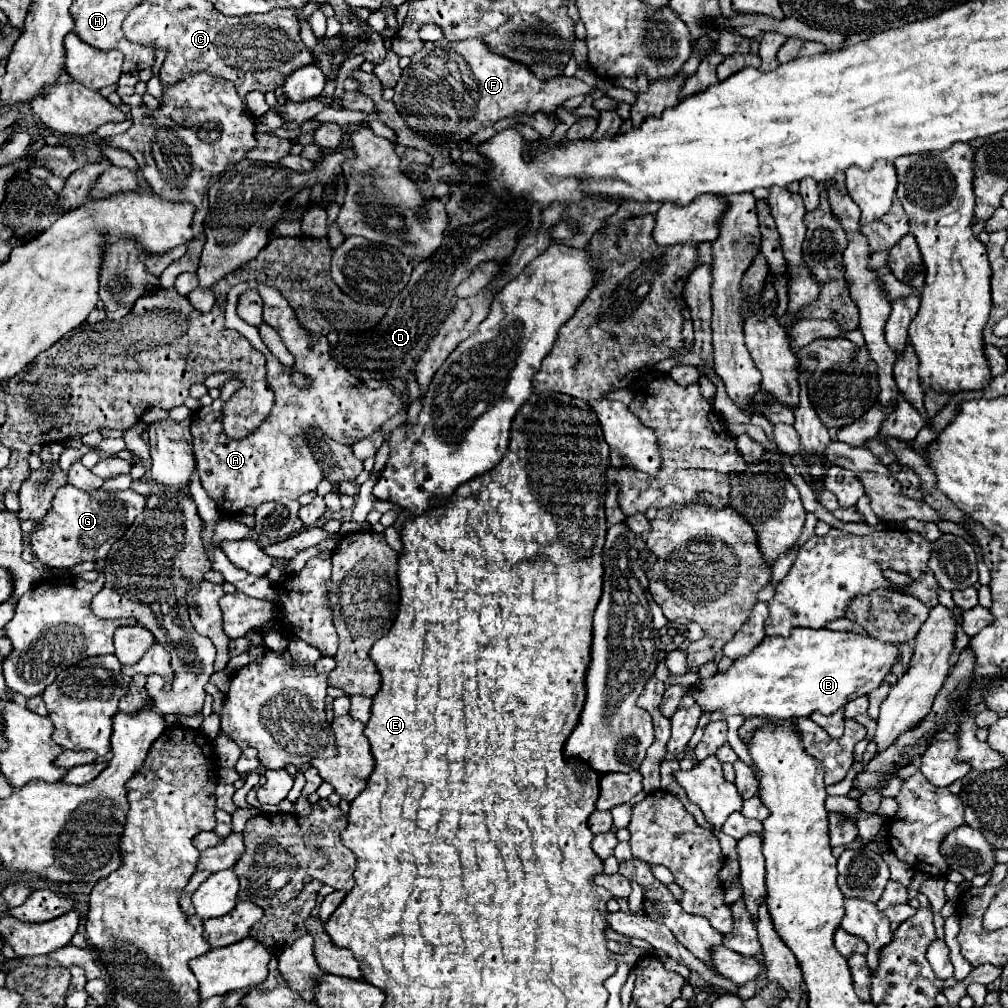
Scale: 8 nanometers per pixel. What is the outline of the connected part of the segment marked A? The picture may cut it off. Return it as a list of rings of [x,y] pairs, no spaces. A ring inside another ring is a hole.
[[[243,282],[233,286],[227,292],[225,324],[229,324],[227,328],[241,332],[251,345],[264,355],[266,378],[275,394],[275,404],[267,420],[261,424],[261,428],[257,428],[253,434],[247,434],[241,440],[231,440],[223,432],[221,422],[225,398],[231,398],[231,394],[239,388],[237,380],[227,380],[219,388],[221,396],[213,400],[211,406],[203,406],[191,416],[193,452],[201,476],[201,486],[209,492],[209,496],[217,502],[219,508],[227,508],[229,516],[239,514],[241,508],[247,506],[257,508],[263,502],[279,500],[283,496],[297,500],[301,494],[317,490],[317,484],[325,478],[325,474],[319,474],[319,464],[309,450],[305,428],[319,426],[325,435],[331,435],[337,442],[351,446],[357,440],[373,434],[381,424],[385,424],[403,408],[401,398],[395,396],[389,388],[369,390],[343,366],[335,364],[327,338],[309,336],[309,332],[297,322],[291,304],[287,304],[287,300],[283,300],[283,296],[275,288],[269,288],[261,282]],[[249,288],[257,290],[263,298],[263,322],[273,326],[281,336],[283,344],[289,348],[289,352],[293,352],[293,368],[311,380],[307,388],[297,388],[291,382],[291,370],[269,352],[269,348],[263,344],[259,336],[257,326],[251,326],[237,316],[237,300]]]

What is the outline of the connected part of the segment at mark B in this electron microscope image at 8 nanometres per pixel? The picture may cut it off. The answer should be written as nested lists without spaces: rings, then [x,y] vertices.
[[[793,628],[789,638],[783,636],[765,636],[759,646],[753,648],[747,656],[741,656],[733,660],[733,664],[713,674],[707,680],[699,680],[697,684],[691,684],[689,688],[695,688],[695,702],[701,708],[701,712],[715,712],[721,710],[721,714],[739,714],[745,718],[751,716],[773,716],[773,718],[801,718],[811,716],[811,712],[821,714],[833,714],[847,702],[869,694],[875,690],[883,678],[891,672],[891,666],[897,662],[899,650],[891,642],[881,642],[873,636],[859,636],[853,632],[833,632],[827,628],[813,630],[813,628]]]

